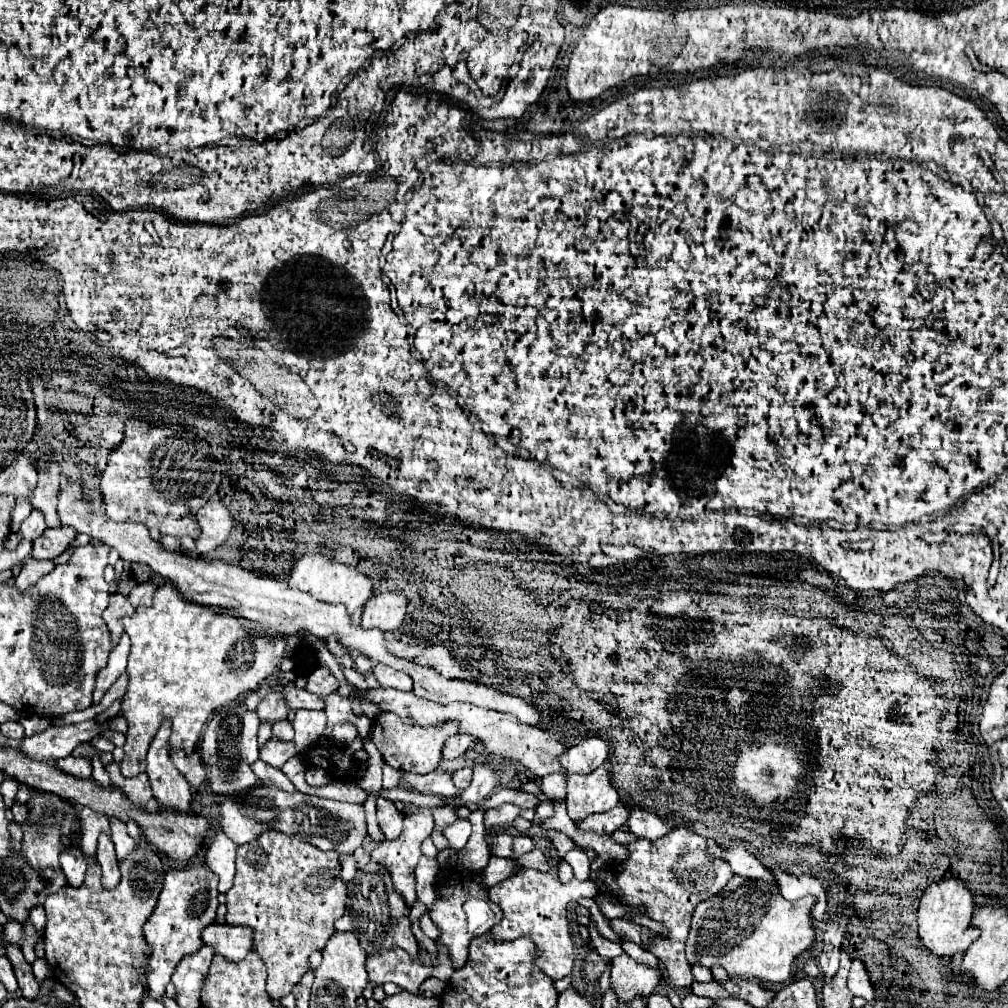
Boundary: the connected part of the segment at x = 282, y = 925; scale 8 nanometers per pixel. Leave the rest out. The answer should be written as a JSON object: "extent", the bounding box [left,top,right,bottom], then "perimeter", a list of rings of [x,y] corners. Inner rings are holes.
{"extent":[226,831,346,999],"perimeter":[[[264,831],[254,841],[238,847],[234,885],[226,893],[226,923],[248,925],[254,929],[254,951],[262,957],[268,979],[266,991],[270,997],[280,999],[292,991],[292,987],[308,971],[308,957],[312,951],[320,951],[330,935],[334,935],[334,921],[344,915],[346,909],[346,883],[340,875],[340,859],[336,851],[320,851],[312,843],[298,837],[282,835],[280,831]]]}

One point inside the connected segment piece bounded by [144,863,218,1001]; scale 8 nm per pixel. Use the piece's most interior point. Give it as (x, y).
(187, 904)

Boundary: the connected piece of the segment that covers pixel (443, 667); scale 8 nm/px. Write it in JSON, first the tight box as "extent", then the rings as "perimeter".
{"extent":[412,645,482,683],"perimeter":[[[442,645],[424,647],[422,655],[414,657],[412,661],[434,667],[438,673],[442,673],[446,677],[462,677],[466,681],[482,683],[480,681],[480,675],[482,675],[480,671],[470,667],[470,663],[458,663],[458,659],[454,659],[454,655],[450,651],[446,651],[446,647],[442,647]]]}

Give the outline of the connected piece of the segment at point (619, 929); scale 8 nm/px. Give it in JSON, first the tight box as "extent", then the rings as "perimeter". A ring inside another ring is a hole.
{"extent":[610,919,640,943],"perimeter":[[[612,919],[610,921],[610,927],[618,933],[618,935],[624,935],[628,939],[632,939],[634,943],[640,943],[640,925],[628,921],[628,919]]]}

